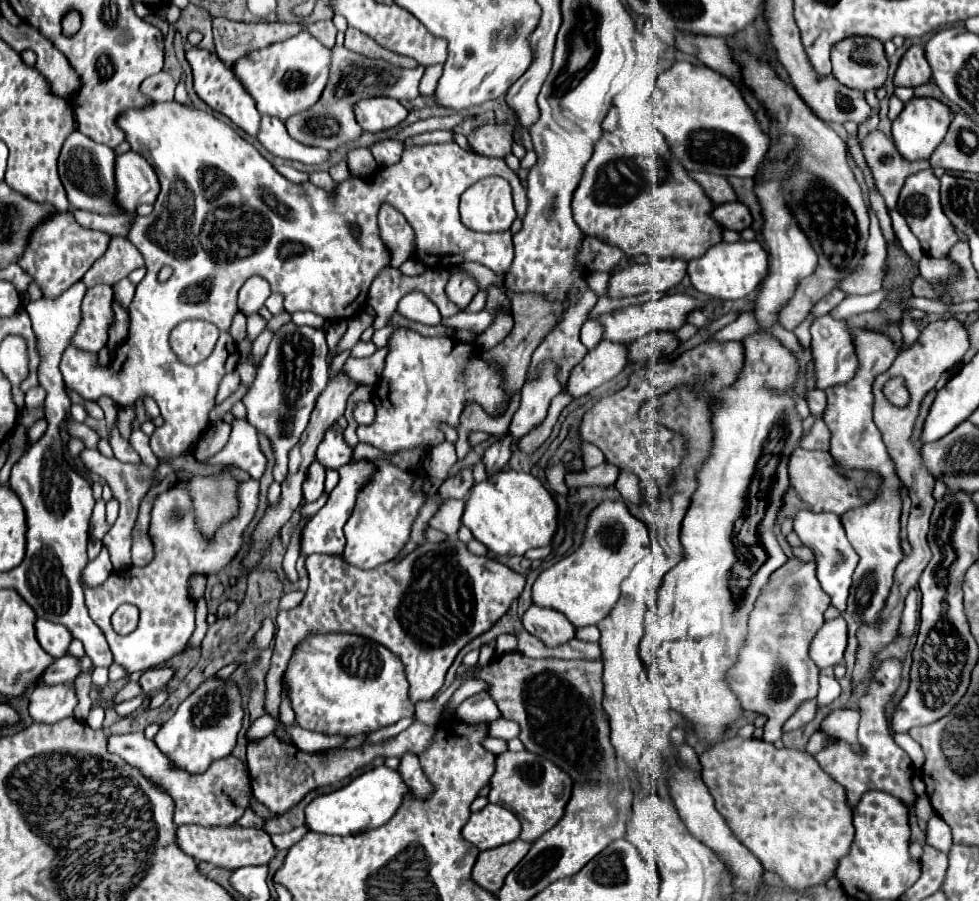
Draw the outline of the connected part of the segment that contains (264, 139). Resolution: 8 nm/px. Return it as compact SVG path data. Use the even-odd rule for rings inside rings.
M270 115L262 117L258 141L262 143L262 147L266 147L266 151L270 151L272 155L276 155L280 159L286 159L286 161L320 165L320 163L328 161L328 157L330 157L330 153L324 151L324 149L306 147L306 145L294 141L286 133L284 123L278 117L270 117Z

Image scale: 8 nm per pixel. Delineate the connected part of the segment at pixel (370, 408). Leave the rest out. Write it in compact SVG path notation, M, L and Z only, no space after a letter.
M360 401L360 403L356 403L352 415L358 425L368 425L368 423L372 423L372 419L376 415L376 407L370 401Z

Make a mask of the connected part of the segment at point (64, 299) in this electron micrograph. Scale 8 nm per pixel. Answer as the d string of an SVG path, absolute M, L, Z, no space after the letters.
M80 281L80 283L74 283L58 299L46 299L42 297L26 305L26 313L30 315L32 329L34 329L34 335L36 335L36 349L40 353L38 383L40 383L40 387L46 389L46 403L48 403L50 391L56 389L58 385L64 385L60 369L58 369L58 363L60 363L62 351L68 347L68 343L72 341L72 337L74 337L74 333L76 333L76 329L80 325L80 317L82 317L80 303L82 303L84 293L86 293L86 285Z

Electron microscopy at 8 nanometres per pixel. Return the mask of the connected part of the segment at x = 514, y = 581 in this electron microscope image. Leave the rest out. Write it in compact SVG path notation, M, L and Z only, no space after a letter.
M448 537L442 543L424 543L420 549L414 549L404 557L404 561L388 561L376 569L364 571L350 563L344 557L330 557L330 555L308 555L306 557L306 571L310 579L310 587L300 607L278 613L278 633L275 635L275 645L270 669L266 673L266 699L264 709L270 717L280 717L280 677L288 665L294 647L308 635L308 633L356 633L368 639L374 639L396 653L402 663L406 665L406 677L410 683L410 699L416 703L420 699L432 699L440 687L444 685L446 671L450 669L452 661L456 659L458 651L470 643L474 637L486 633L510 607L514 599L524 589L526 577L508 569L506 565L498 563L490 557L478 557L468 551L466 543L458 537Z

